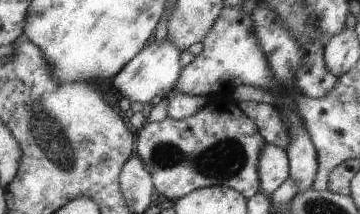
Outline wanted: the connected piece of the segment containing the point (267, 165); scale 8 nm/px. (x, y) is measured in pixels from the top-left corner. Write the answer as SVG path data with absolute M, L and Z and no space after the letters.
M267 143L259 164L262 191L271 195L290 177L288 150L275 143Z

